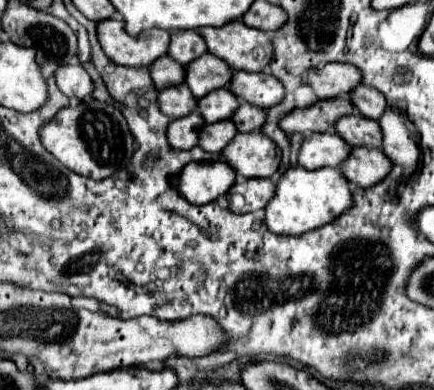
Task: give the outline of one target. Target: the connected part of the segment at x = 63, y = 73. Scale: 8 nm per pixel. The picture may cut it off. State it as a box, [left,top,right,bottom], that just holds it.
[53,65,93,99]

